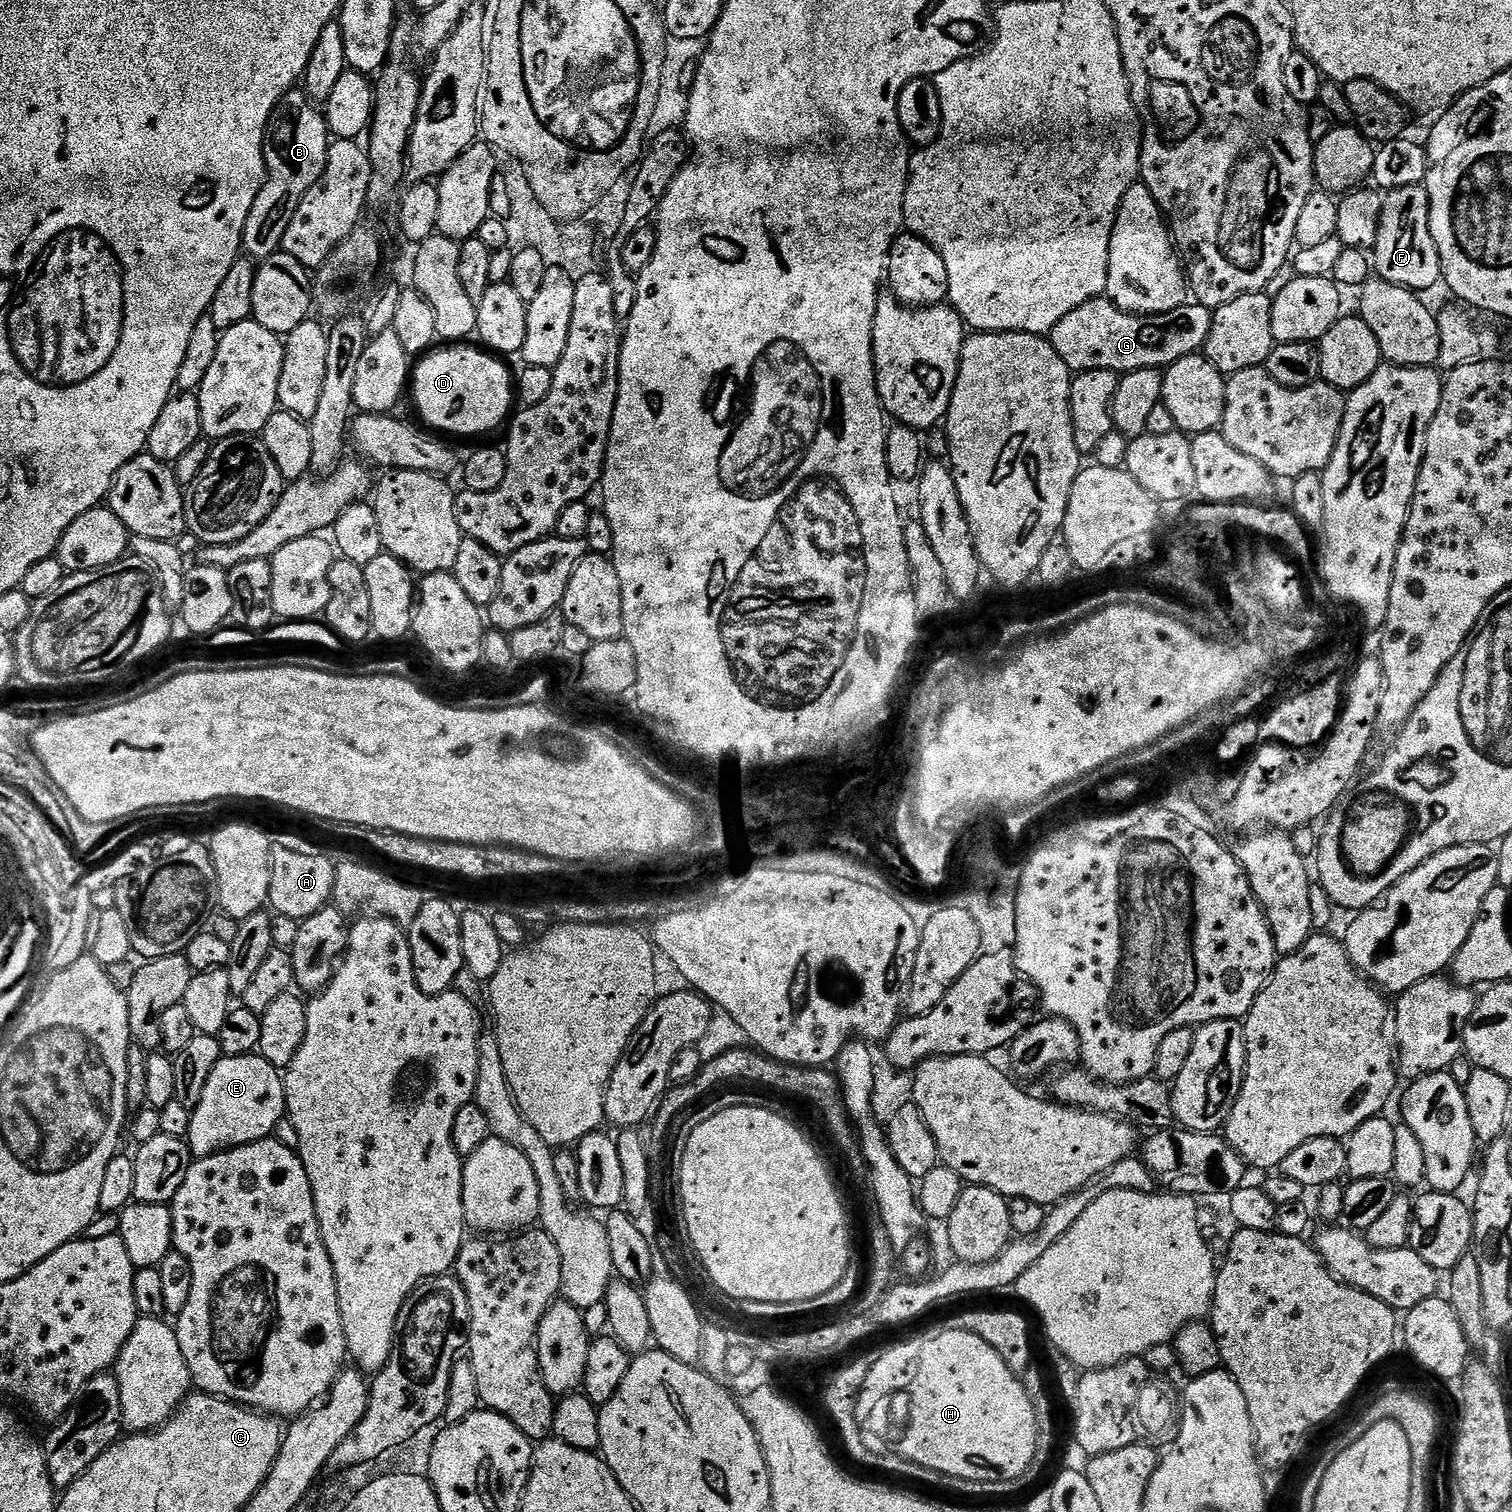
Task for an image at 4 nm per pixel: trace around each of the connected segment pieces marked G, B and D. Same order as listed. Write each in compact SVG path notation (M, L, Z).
M1097 298L1078 310L1066 314L1054 330L1060 335L1054 340L1058 355L1073 372L1089 372L1108 368L1123 374L1142 368L1165 369L1178 358L1199 353L1210 334L1213 309L1204 304L1185 302L1169 312L1157 312L1155 316L1124 312L1113 300Z
M303 90L287 92L281 98L279 106L273 110L268 129L264 135L264 161L268 167L268 176L264 179L264 185L258 198L254 198L250 218L246 218L246 226L244 227L242 248L252 260L263 262L275 252L281 251L284 235L294 218L294 210L298 210L302 198L306 198L306 194L315 186L318 178L322 178L322 174L326 170L329 143L328 122L324 119L323 111L309 98L307 92Z
M444 346L441 352L429 351L417 368L415 365L410 388L416 391L416 408L429 429L453 432L456 436L480 436L509 419L514 405L514 376L508 373L503 359L479 347L464 347L468 346Z

